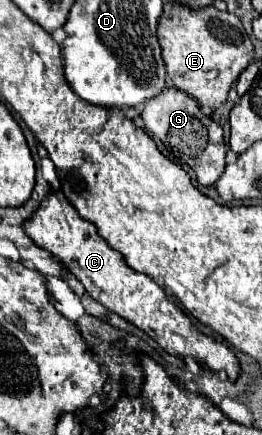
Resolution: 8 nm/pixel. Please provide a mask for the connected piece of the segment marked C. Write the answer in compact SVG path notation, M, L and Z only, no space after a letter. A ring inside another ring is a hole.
M52 192L50 196L46 196L42 206L24 224L24 230L36 246L54 254L74 274L94 300L146 332L168 354L182 360L190 356L196 362L206 364L206 368L210 368L212 372L224 372L232 382L236 382L236 378L240 376L240 362L234 350L200 332L184 314L184 310L176 302L168 300L164 288L160 288L150 276L132 270L126 264L124 256L106 244L96 226L84 220L76 212L76 208L62 196L62 192Z

